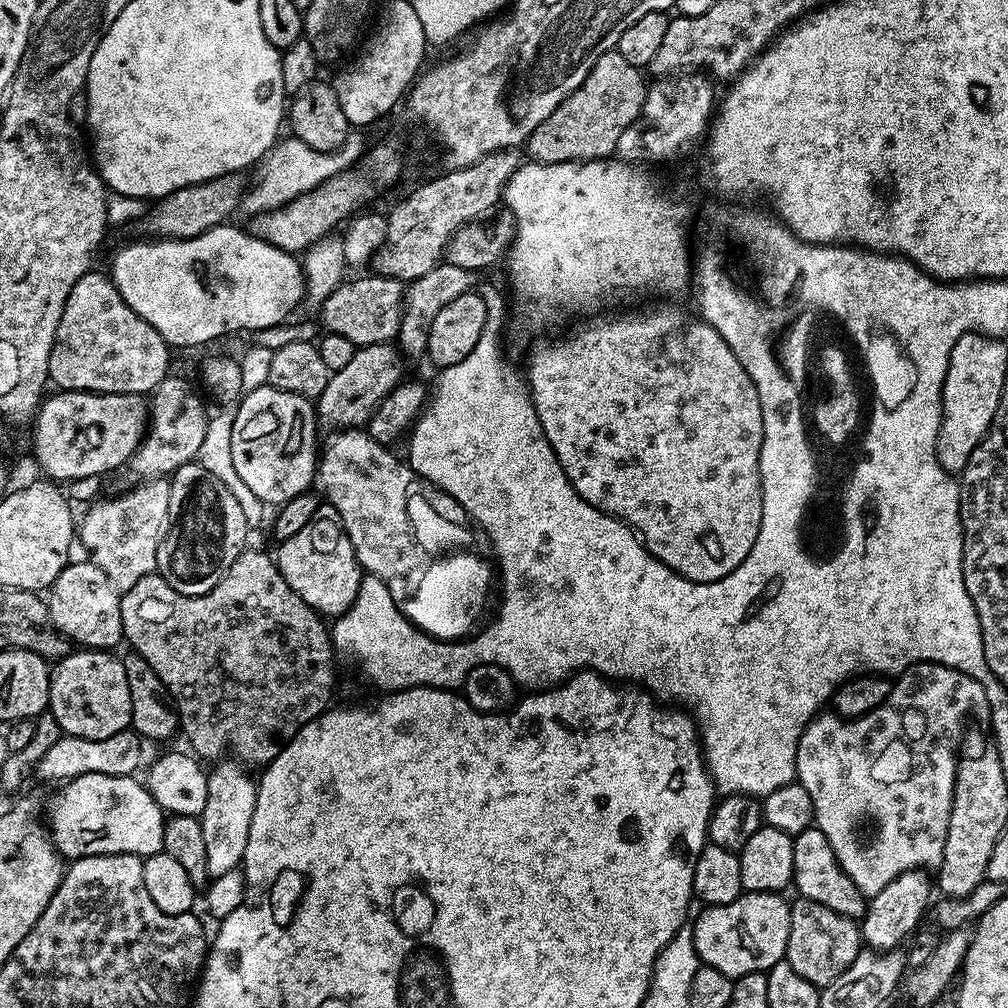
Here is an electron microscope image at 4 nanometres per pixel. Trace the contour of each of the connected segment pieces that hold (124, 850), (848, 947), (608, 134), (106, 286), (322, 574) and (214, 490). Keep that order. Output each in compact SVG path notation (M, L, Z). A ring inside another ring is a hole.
M82 774L78 778L61 783L60 788L46 804L46 827L52 834L56 851L69 861L81 860L84 856L106 854L130 854L147 858L156 855L164 846L164 822L166 813L154 797L148 793L136 776L114 774Z
M803 898L793 899L790 904L790 934L786 958L806 982L824 989L838 974L842 974L858 958L862 950L859 923L853 917L843 916L822 902L810 902Z
M614 50L602 54L598 62L586 74L582 86L574 90L561 104L530 134L526 149L537 164L558 162L583 162L606 160L629 135L628 127L641 119L648 93L648 84L641 69L630 66L622 54ZM624 136L624 137L623 137Z
M90 270L70 290L50 354L49 381L69 392L151 394L170 374L170 346L118 294L111 275Z
M321 503L320 508L314 510L314 518L310 518L310 522L306 522L306 526L302 526L294 538L282 541L279 547L274 552L274 559L280 565L280 573L314 611L324 618L352 612L362 592L362 569L354 546L342 526L342 514L338 514L332 504Z
M203 463L184 464L170 476L170 522L166 534L156 551L156 572L174 590L187 596L206 594L230 570L230 562L244 551L250 526L242 506L230 490L218 478L214 478L212 469L205 468Z

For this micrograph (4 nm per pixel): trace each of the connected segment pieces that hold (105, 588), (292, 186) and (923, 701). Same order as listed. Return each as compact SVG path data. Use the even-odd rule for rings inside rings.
M84 558L70 562L58 574L46 596L48 619L53 628L64 633L69 641L76 640L84 650L112 650L116 643L124 640L124 627L120 613L121 593L106 578L106 574L93 564L91 559Z
M362 128L349 129L346 142L334 152L319 152L306 142L295 138L281 139L259 165L260 181L245 191L243 211L248 211L248 214L259 214L281 208L283 204L288 204L294 198L314 190L319 184L326 182L329 176L336 176L350 167L355 167L364 158L370 146L365 132L367 131Z
M916 664L893 683L892 693L888 695L886 702L882 702L882 706L878 706L870 714L860 716L856 720L841 719L835 714L829 714L829 716L821 714L804 727L804 733L798 742L796 751L796 780L806 790L806 794L810 794L815 827L820 828L822 834L826 834L826 842L830 842L830 850L834 850L842 870L850 878L850 882L854 882L854 886L858 886L858 890L864 893L865 897L870 898L874 894L878 894L878 890L890 886L890 882L894 882L894 878L898 878L898 874L903 872L939 869L940 859L946 846L946 834L950 826L954 778L958 763L956 751L959 750L960 739L964 736L964 719L972 715L980 716L983 712L985 715L988 711L984 688L974 678L970 678L950 666Z

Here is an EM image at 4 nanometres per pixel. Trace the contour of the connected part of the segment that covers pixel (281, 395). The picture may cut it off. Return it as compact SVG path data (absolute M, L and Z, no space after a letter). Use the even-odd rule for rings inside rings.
M263 387L249 391L234 408L236 469L238 478L258 494L265 506L279 506L309 491L317 479L318 417L313 401L304 396Z

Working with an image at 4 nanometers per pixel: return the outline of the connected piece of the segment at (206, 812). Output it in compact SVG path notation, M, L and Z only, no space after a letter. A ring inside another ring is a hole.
M220 762L216 769L208 772L206 806L201 810L199 822L202 839L206 841L206 866L209 877L215 878L230 870L240 868L246 854L246 842L250 838L254 804L258 795L258 784L249 769L239 762Z

